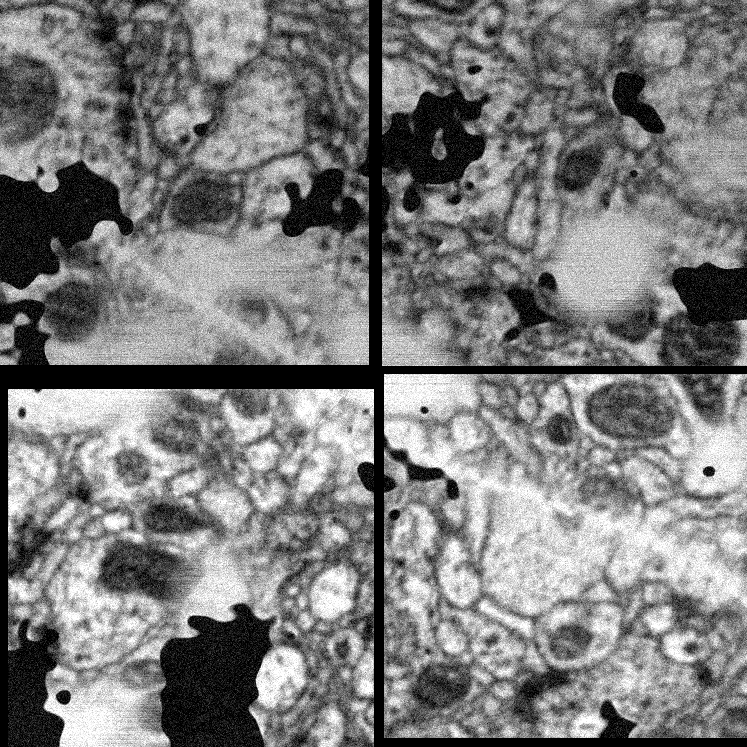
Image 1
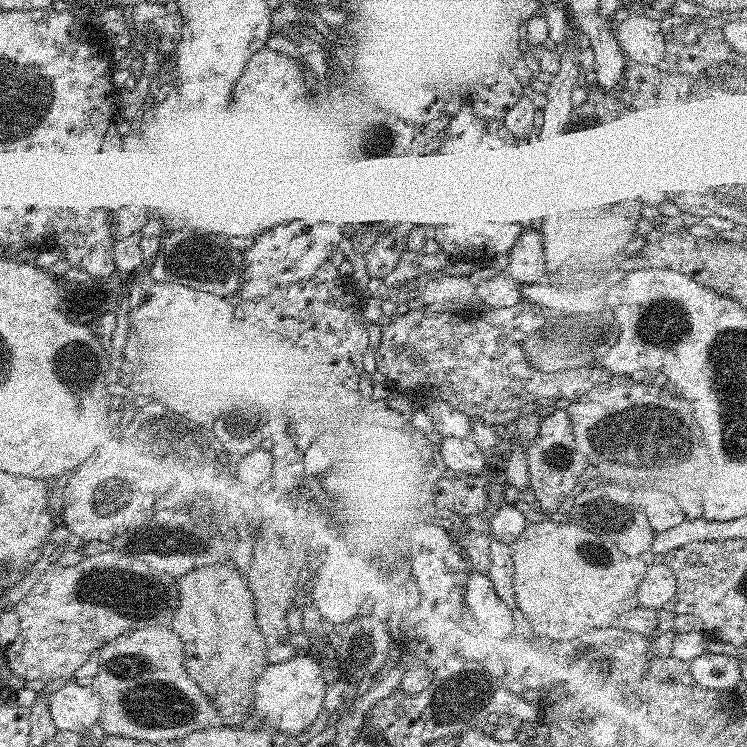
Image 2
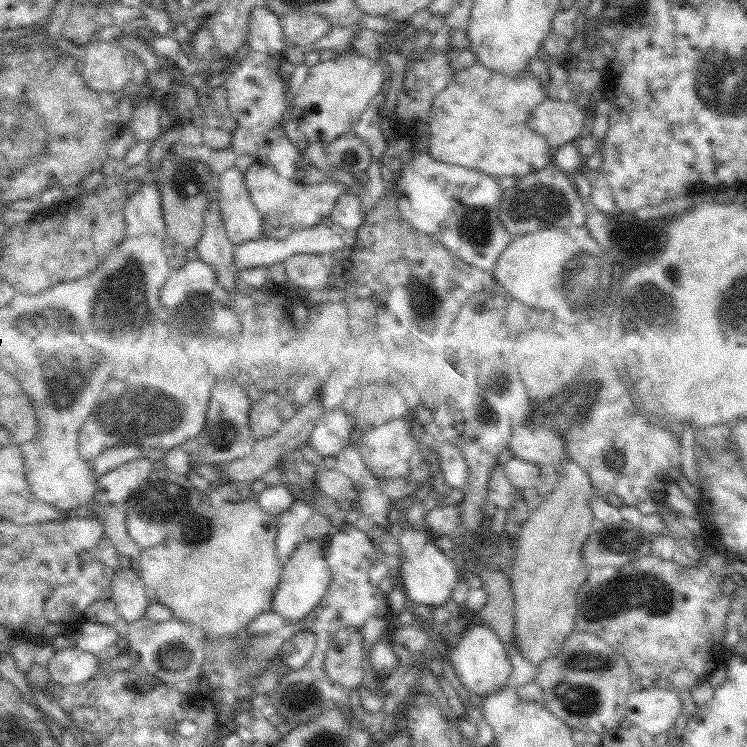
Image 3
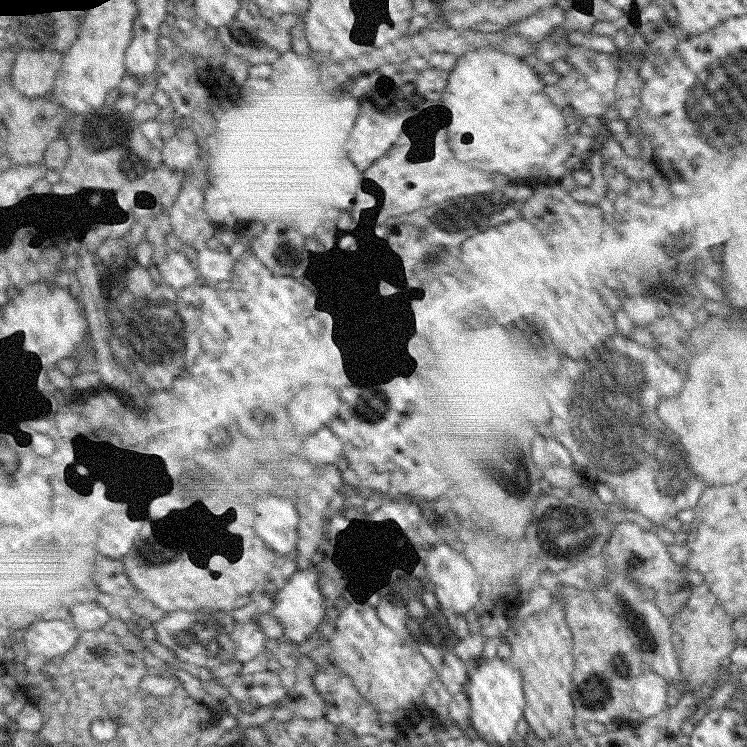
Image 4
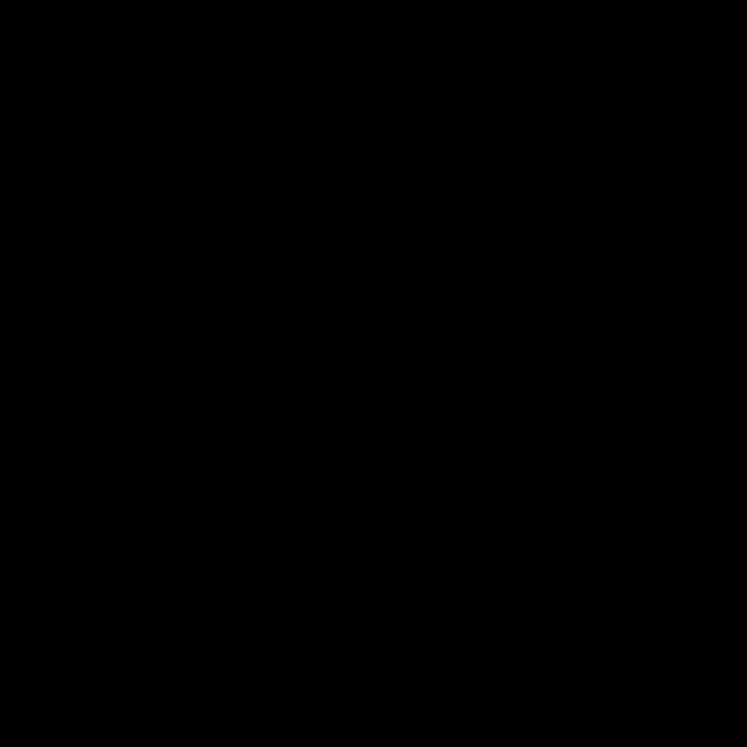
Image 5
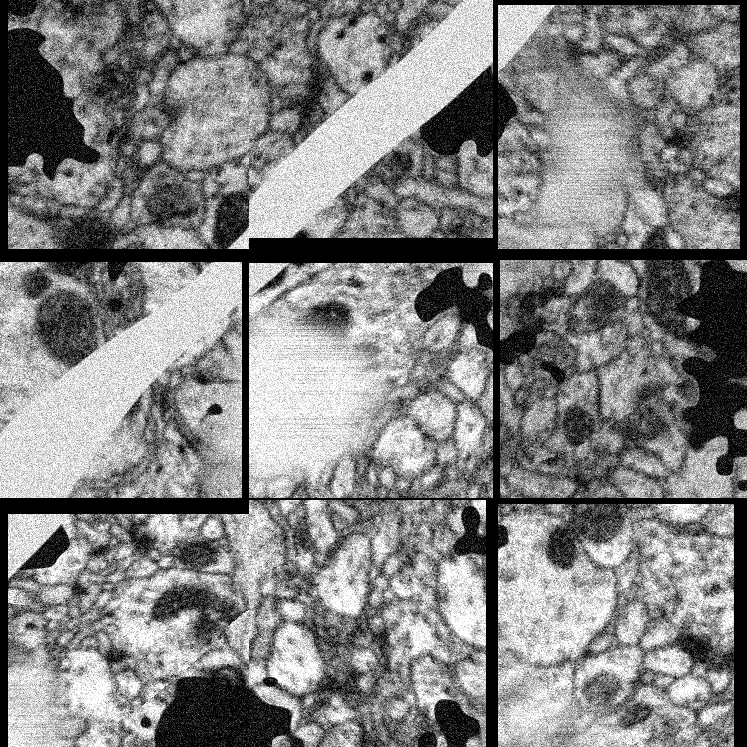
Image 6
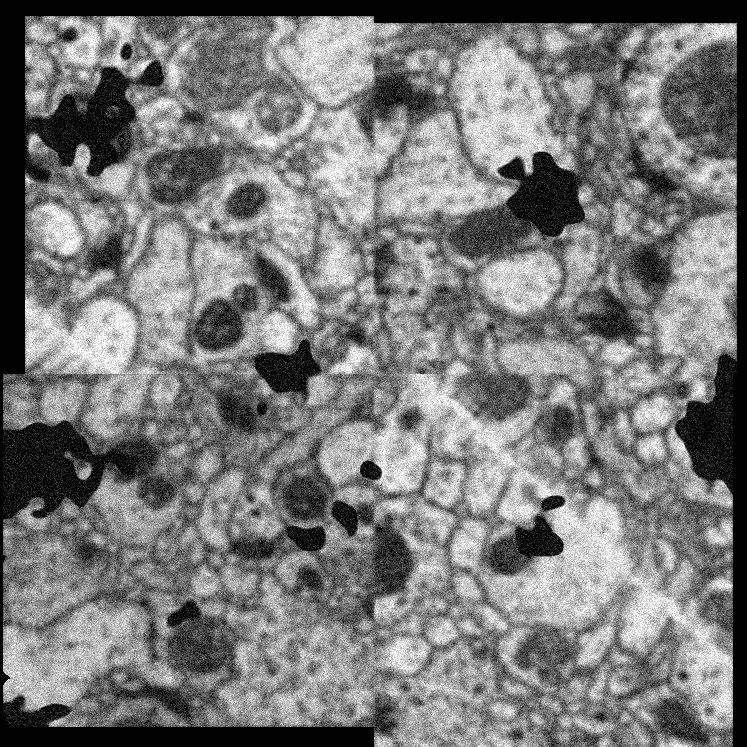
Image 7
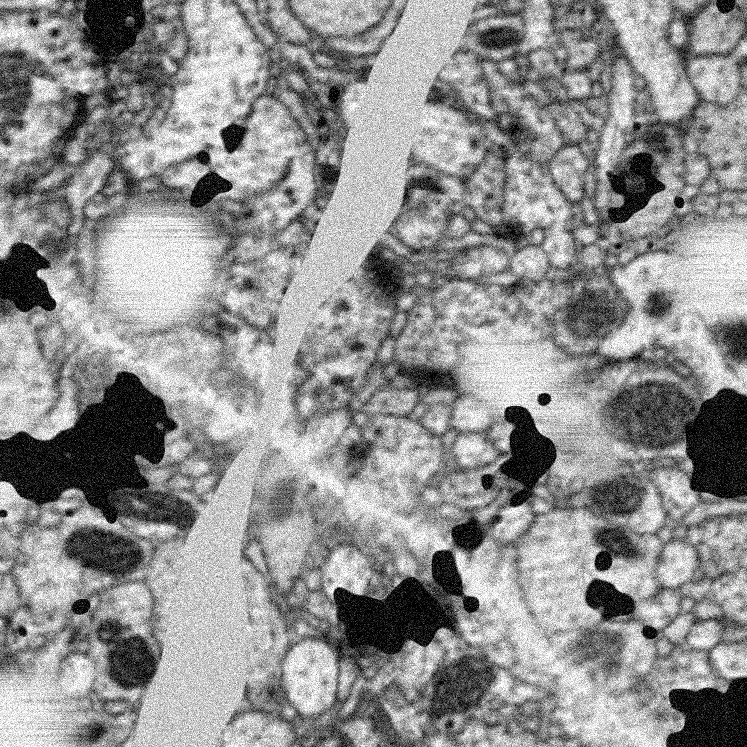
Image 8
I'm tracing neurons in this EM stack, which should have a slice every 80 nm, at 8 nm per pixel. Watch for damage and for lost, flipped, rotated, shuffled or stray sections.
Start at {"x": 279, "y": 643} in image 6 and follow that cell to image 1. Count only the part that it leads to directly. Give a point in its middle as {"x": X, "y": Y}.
{"x": 276, "y": 682}

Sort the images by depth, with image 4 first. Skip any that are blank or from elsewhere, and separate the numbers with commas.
4, 7, 8, 2, 1, 3, 6

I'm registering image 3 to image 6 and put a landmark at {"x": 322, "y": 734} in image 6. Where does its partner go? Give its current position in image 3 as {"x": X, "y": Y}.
{"x": 455, "y": 718}

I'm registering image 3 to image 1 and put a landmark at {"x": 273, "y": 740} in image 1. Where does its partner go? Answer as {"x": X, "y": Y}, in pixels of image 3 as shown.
{"x": 487, "y": 733}

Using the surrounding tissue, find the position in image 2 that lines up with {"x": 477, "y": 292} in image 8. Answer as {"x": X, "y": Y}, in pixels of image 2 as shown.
{"x": 433, "y": 315}

